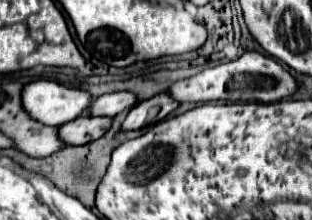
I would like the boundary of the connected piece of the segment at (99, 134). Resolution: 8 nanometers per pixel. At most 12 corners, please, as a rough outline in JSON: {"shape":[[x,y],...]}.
{"shape":[[85,114],[67,122],[63,138],[87,144],[103,138],[113,118]]}

